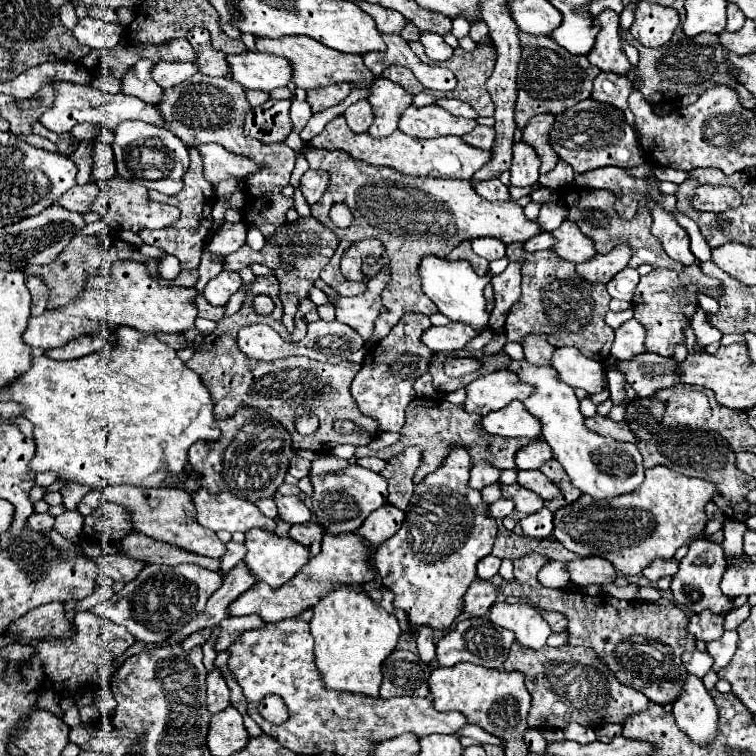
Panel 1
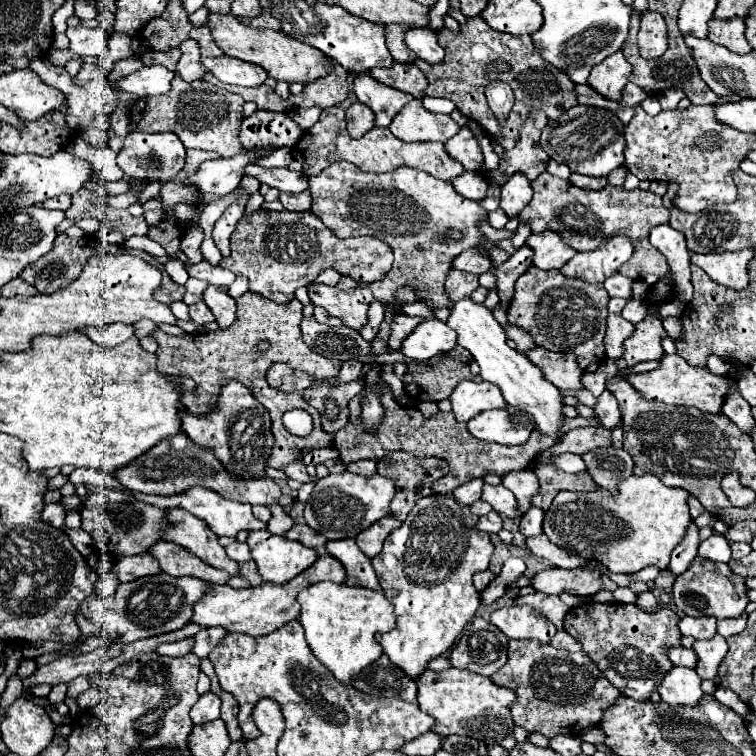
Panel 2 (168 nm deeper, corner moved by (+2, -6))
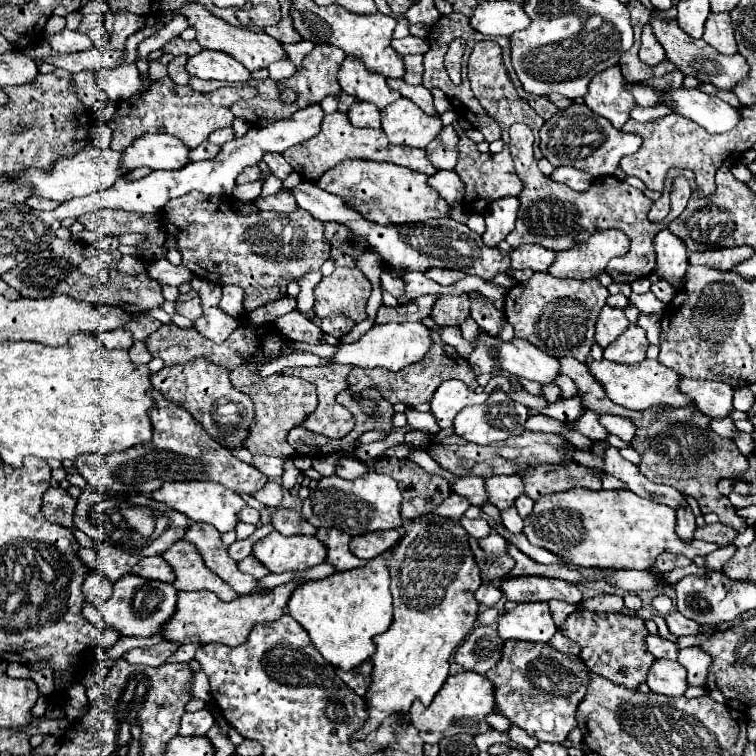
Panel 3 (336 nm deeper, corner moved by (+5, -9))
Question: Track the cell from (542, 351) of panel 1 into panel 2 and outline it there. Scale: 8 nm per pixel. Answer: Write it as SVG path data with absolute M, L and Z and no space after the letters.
M507 325L505 333L509 339L513 339L517 343L517 351L525 355L525 351L531 351L531 347L535 347L535 341L531 339L531 335L527 331L523 331L521 327L515 325Z

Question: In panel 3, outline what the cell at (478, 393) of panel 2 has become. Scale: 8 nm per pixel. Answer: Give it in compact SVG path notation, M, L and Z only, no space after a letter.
M444 380L436 388L436 394L432 394L430 412L434 414L438 426L442 430L446 430L446 428L452 428L452 422L462 408L474 406L474 404L484 404L486 398L488 398L488 392L478 394L460 380Z

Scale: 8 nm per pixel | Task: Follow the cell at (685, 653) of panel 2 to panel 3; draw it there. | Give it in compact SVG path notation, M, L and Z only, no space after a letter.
M650 634L646 638L646 646L648 646L648 652L654 654L654 658L670 658L670 660L678 658L678 646L676 646L676 642L664 640L664 638L656 636L656 634Z

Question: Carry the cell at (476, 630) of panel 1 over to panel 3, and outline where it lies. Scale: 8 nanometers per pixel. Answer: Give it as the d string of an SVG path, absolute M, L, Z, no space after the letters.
M478 626L464 640L464 644L456 650L454 660L464 666L464 670L472 670L476 674L486 674L500 660L504 640L490 626Z

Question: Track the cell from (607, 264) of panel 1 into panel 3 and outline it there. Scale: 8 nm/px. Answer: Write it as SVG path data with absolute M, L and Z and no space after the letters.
M598 230L586 242L576 244L576 246L564 250L564 252L556 252L556 262L552 262L552 266L548 268L548 272L552 276L556 276L556 278L588 280L588 278L594 278L598 272L602 272L612 258L624 256L624 252L628 250L628 246L630 246L630 242L628 242L628 238L620 230Z

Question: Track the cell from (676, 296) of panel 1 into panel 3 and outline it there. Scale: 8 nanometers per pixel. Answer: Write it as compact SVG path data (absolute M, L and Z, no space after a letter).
M630 324L620 338L604 348L604 358L620 364L638 364L646 358L648 344L650 342L646 340L646 332L640 326Z

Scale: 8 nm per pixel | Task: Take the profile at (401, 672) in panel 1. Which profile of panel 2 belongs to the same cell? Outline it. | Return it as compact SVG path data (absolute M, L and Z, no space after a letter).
M381 655L373 665L361 671L355 687L367 695L395 697L417 703L417 679L411 679L405 671L395 667L387 655Z

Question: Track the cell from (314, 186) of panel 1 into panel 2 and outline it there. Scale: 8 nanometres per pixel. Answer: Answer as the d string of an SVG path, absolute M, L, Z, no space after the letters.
M301 191L299 195L283 195L281 193L281 203L285 205L287 211L309 211L311 209L311 193L309 191Z

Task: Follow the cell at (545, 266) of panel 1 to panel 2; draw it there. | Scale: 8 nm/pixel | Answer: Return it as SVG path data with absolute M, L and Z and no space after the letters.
M531 265L515 283L515 295L507 311L511 325L517 325L535 339L535 343L549 351L573 353L583 369L591 363L605 361L605 321L609 295L603 285L591 285L581 279L563 277L559 269L537 269Z

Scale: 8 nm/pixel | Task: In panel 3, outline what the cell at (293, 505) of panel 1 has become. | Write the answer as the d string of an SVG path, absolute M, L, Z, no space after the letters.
M154 388L148 390L148 394L154 400L154 408L150 410L150 422L152 422L152 434L154 434L152 442L148 442L148 446L134 446L132 450L124 450L120 454L108 454L108 458L104 458L102 454L84 454L84 458L76 458L76 462L74 462L76 472L90 486L94 486L98 490L112 490L112 492L124 492L124 494L150 494L150 492L158 490L164 482L180 482L180 480L214 480L238 494L252 494L252 492L264 488L268 478L264 474L260 474L260 470L256 470L254 466L234 458L226 448L222 448L216 440L212 440L206 432L202 432L200 422L196 422L182 406L168 402Z

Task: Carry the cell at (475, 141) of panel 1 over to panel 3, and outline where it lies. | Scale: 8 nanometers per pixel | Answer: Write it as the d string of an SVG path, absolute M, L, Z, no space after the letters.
M444 126L440 134L426 146L428 160L438 170L452 170L458 160L458 134L452 126Z

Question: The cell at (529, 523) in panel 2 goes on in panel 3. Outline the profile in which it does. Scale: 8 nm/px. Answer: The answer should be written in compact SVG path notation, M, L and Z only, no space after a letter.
M522 494L520 498L516 498L514 506L518 508L518 514L520 514L520 518L526 518L526 516L532 512L532 506L534 506L534 502L532 502L532 500L530 500L526 494Z

